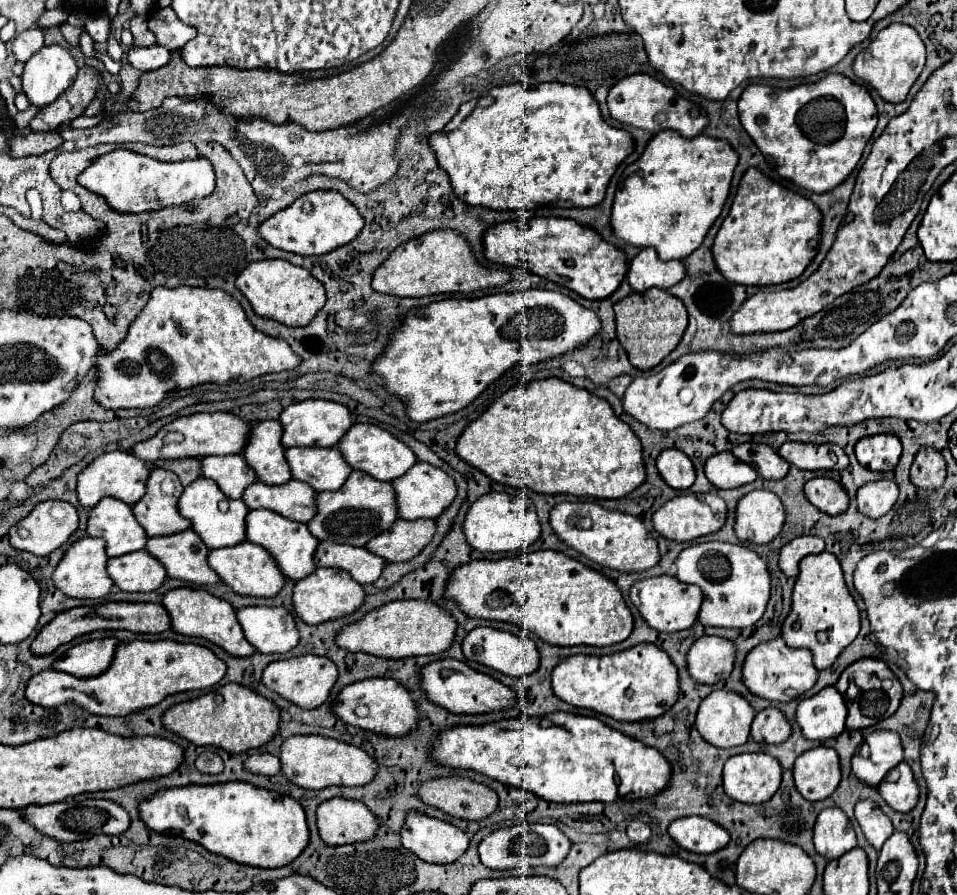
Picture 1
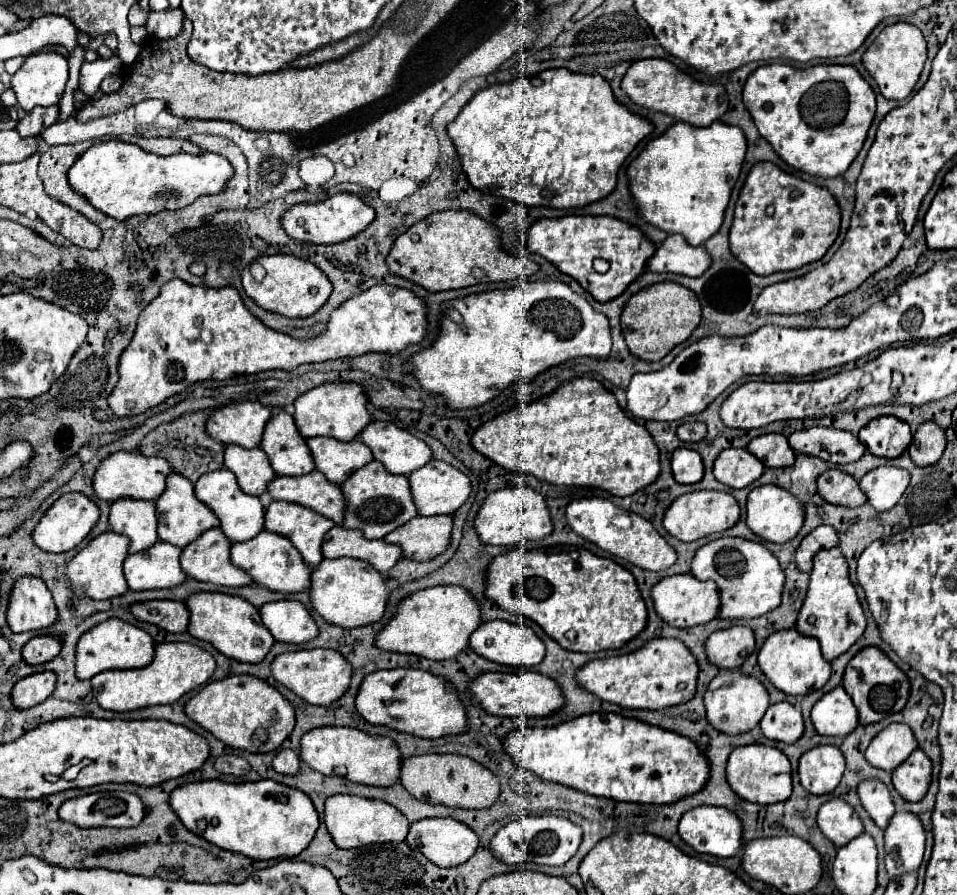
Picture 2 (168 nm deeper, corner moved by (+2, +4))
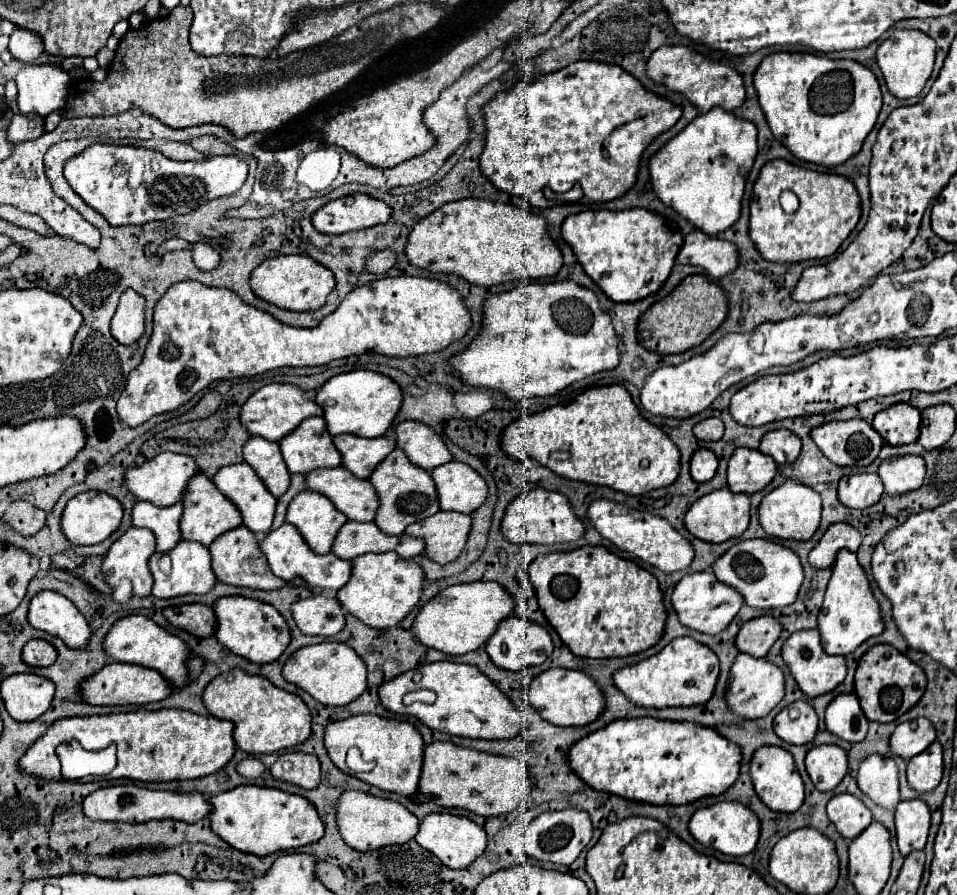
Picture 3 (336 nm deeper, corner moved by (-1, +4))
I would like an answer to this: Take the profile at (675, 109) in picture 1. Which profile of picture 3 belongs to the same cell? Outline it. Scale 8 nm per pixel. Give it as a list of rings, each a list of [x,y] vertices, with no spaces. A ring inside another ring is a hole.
[[[670,45],[670,47],[656,49],[646,63],[646,75],[654,83],[664,85],[666,89],[670,89],[674,93],[680,93],[700,113],[706,113],[712,107],[722,107],[724,111],[732,111],[732,109],[740,107],[740,103],[744,101],[744,95],[746,95],[742,77],[734,69],[730,69],[726,65],[716,65],[684,45]]]

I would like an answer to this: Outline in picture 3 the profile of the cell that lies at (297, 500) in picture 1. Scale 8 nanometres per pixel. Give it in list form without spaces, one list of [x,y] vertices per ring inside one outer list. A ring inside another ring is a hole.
[[[342,467],[316,469],[306,475],[306,489],[328,497],[350,521],[372,521],[378,499],[366,479],[356,479]]]

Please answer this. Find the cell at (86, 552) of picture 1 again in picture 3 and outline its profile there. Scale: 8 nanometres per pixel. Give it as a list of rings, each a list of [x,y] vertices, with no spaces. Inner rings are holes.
[[[130,527],[118,537],[102,559],[102,577],[110,587],[120,579],[132,581],[134,597],[148,597],[152,589],[152,575],[148,575],[148,555],[154,553],[154,535],[148,529]]]

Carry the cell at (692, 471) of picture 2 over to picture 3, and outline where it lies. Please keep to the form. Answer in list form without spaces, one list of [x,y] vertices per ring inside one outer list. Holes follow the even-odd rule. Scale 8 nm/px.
[[[698,449],[690,459],[690,475],[698,483],[706,483],[714,477],[718,459],[710,449]]]

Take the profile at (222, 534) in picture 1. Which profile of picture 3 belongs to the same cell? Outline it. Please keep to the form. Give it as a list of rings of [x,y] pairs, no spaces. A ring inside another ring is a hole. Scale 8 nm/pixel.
[[[246,463],[222,467],[212,483],[224,497],[228,497],[238,507],[244,519],[244,527],[248,527],[254,535],[270,531],[276,497],[266,491],[260,479],[256,479],[252,467],[248,467]]]

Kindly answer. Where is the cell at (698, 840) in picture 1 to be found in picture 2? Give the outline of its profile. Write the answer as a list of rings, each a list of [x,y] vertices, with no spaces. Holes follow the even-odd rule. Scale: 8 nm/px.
[[[701,805],[701,807],[689,809],[679,821],[679,835],[697,853],[709,853],[709,855],[715,855],[715,857],[733,857],[743,847],[741,819],[737,819],[737,815],[733,815],[733,811],[729,811],[725,807]]]

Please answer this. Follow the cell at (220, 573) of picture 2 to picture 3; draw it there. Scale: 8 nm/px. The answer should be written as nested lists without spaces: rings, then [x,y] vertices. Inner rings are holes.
[[[244,525],[234,527],[234,529],[222,533],[220,537],[216,537],[208,545],[208,551],[210,551],[210,557],[212,557],[212,571],[214,571],[214,575],[220,583],[238,585],[238,587],[252,587],[252,589],[264,589],[264,591],[284,587],[282,579],[272,575],[270,567],[266,565],[264,555],[260,555],[258,539]]]

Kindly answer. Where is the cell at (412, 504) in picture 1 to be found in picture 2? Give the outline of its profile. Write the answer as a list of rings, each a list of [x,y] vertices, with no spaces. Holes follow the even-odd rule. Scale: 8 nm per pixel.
[[[437,459],[413,471],[409,481],[419,515],[453,515],[471,493],[469,477]]]

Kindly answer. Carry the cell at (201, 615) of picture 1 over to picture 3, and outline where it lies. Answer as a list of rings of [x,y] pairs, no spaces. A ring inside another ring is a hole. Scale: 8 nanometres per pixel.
[[[220,597],[212,605],[216,627],[214,637],[220,645],[228,647],[232,653],[252,661],[252,663],[272,663],[278,659],[290,643],[290,631],[284,617],[268,603],[246,599],[246,597]]]

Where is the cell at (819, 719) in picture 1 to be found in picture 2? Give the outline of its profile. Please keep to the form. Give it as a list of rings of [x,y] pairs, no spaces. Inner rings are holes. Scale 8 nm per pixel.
[[[843,687],[823,695],[815,703],[811,719],[819,735],[849,735],[859,725],[857,707]]]

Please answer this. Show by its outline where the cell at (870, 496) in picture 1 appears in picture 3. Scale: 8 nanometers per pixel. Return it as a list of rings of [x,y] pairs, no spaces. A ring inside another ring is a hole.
[[[918,455],[890,457],[880,463],[878,475],[884,483],[886,495],[902,495],[902,493],[914,491],[924,483],[926,465],[924,465],[924,459]]]

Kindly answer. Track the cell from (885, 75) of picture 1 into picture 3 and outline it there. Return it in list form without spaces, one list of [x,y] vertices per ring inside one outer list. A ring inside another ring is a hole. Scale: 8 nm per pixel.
[[[900,29],[898,39],[886,39],[880,43],[876,51],[876,63],[884,75],[888,91],[898,99],[908,99],[916,97],[924,89],[934,67],[934,55],[936,55],[936,43],[930,35],[918,29]]]

